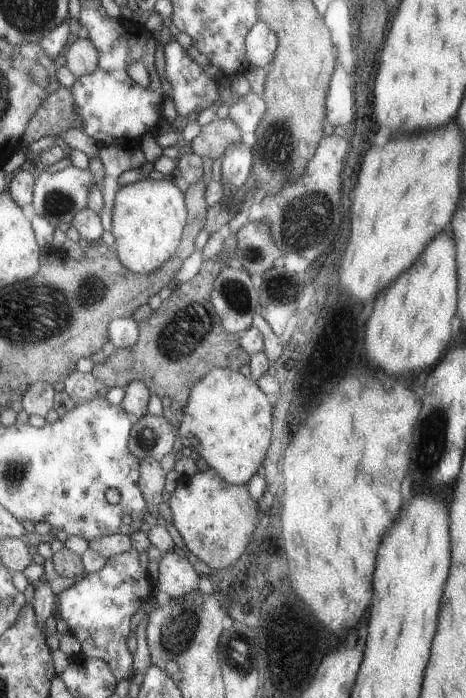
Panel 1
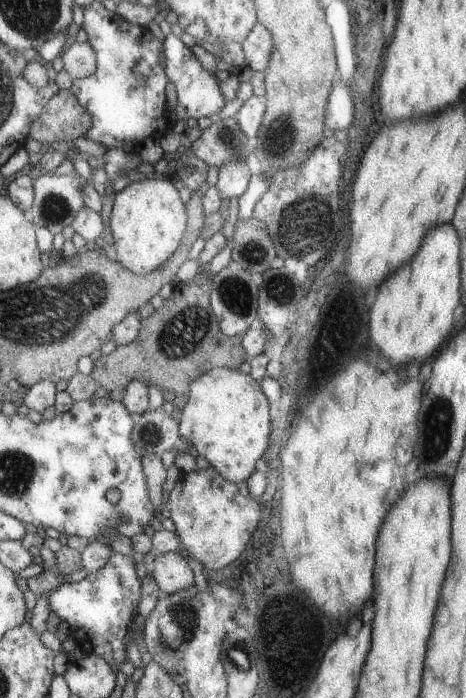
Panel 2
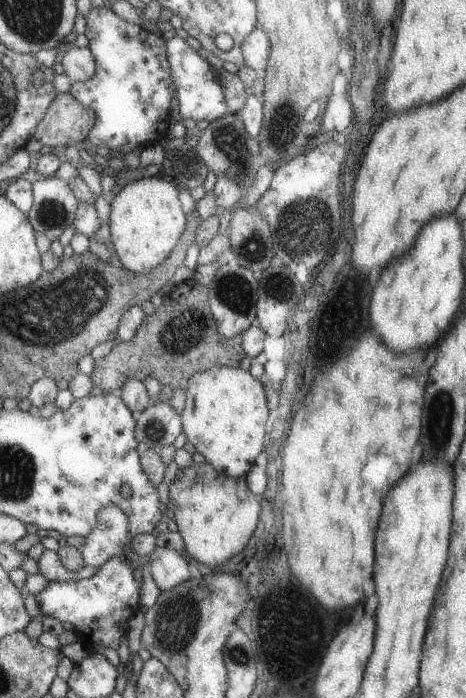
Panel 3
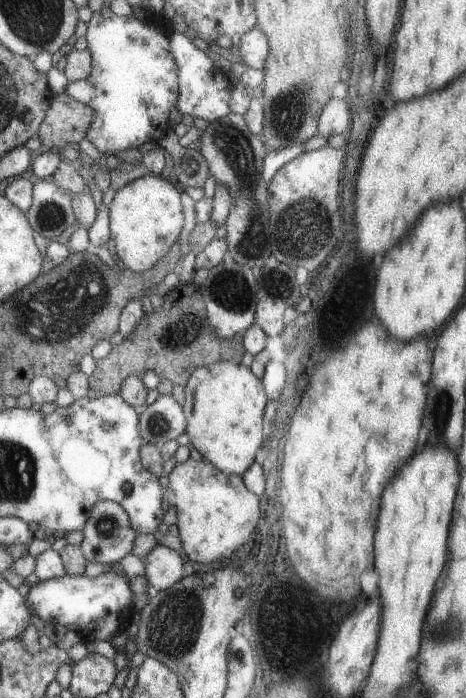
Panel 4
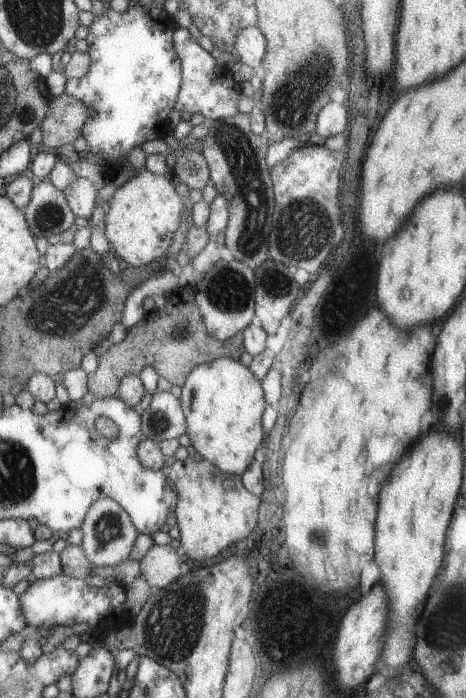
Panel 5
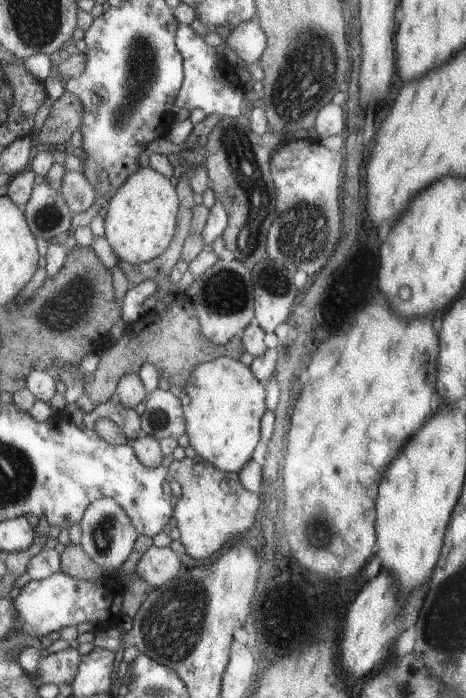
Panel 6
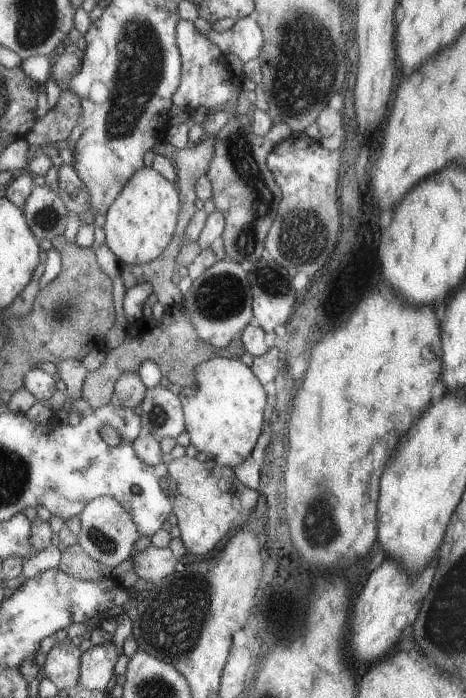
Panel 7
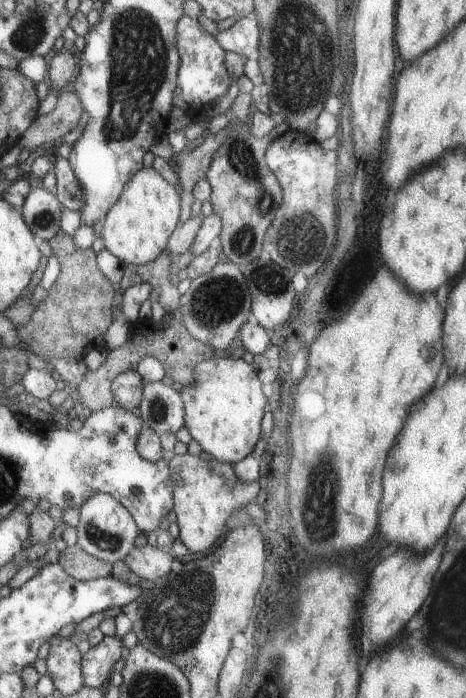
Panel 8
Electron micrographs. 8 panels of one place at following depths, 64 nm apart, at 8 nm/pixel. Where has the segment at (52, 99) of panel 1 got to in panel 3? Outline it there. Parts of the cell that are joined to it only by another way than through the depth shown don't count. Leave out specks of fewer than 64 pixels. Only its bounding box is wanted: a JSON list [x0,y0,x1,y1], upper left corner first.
[35,93,94,150]

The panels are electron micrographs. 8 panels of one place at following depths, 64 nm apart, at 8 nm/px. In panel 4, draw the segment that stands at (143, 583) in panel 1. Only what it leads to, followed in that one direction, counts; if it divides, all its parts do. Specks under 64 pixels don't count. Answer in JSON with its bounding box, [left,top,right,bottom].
[27,571,133,645]

